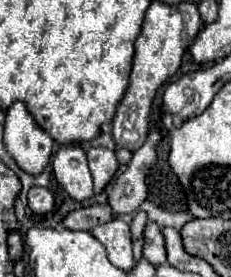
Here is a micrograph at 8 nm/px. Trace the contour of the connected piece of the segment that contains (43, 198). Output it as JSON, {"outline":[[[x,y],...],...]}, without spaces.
{"outline":[[[30,188],[28,206],[34,214],[48,214],[54,208],[54,196],[46,188]]]}

